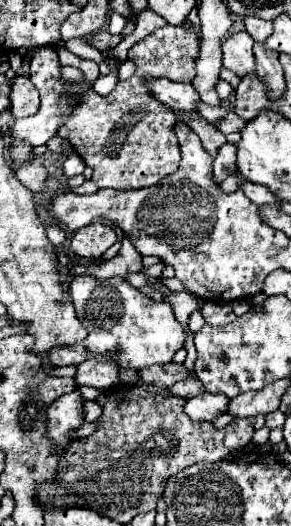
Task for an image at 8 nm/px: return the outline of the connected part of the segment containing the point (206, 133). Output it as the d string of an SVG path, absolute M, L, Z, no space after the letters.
M196 116L194 122L190 122L190 124L192 124L194 132L200 136L204 150L206 150L212 158L216 158L220 146L226 144L226 136L224 136L220 130L216 130L214 126L210 126L208 122L204 122L200 116Z

